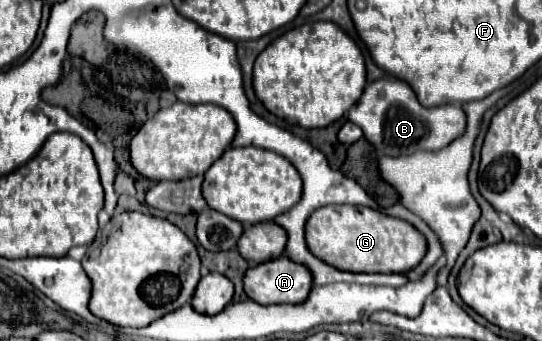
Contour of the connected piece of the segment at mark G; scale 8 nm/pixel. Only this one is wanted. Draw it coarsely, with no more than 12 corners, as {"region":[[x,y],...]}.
{"region":[[325,206],[309,250],[349,272],[409,272],[425,236],[363,206]]}

